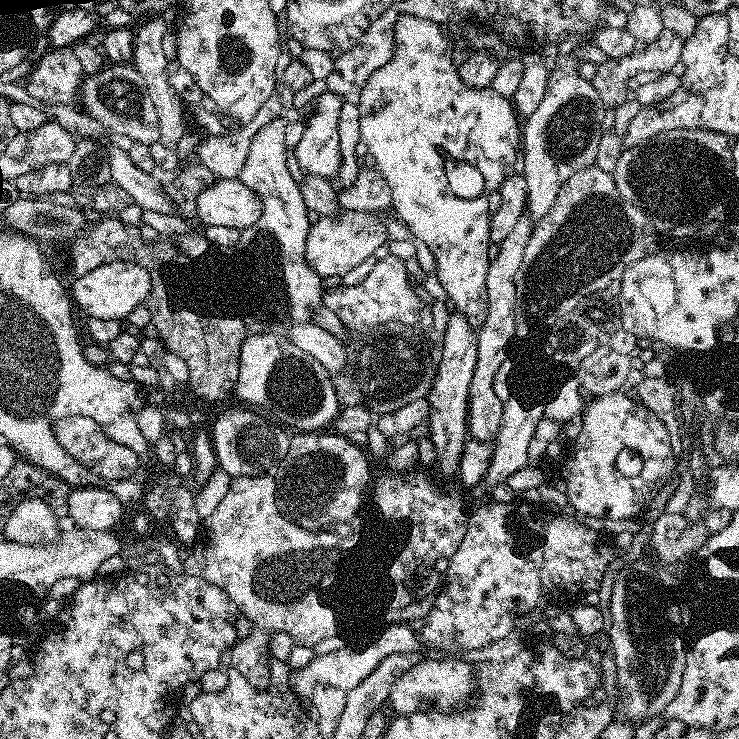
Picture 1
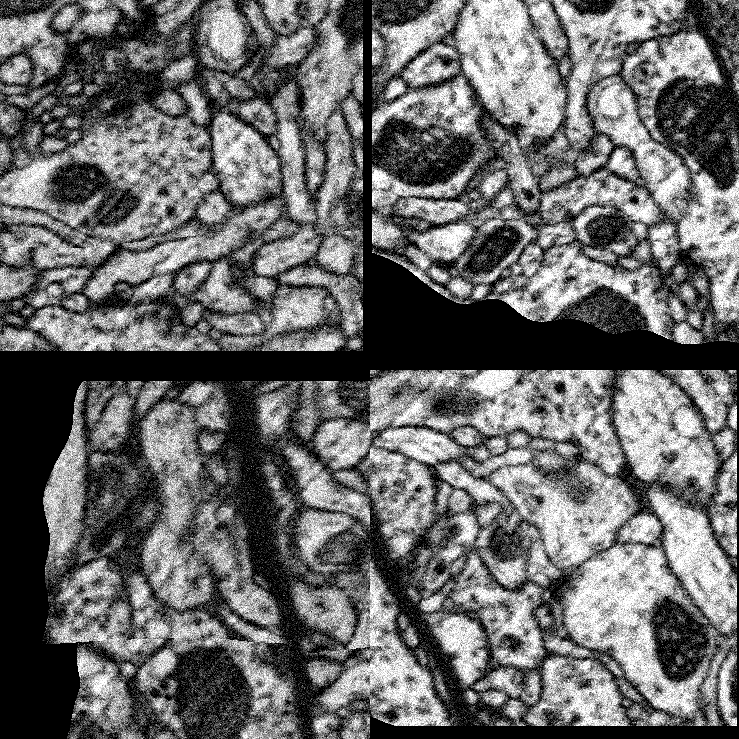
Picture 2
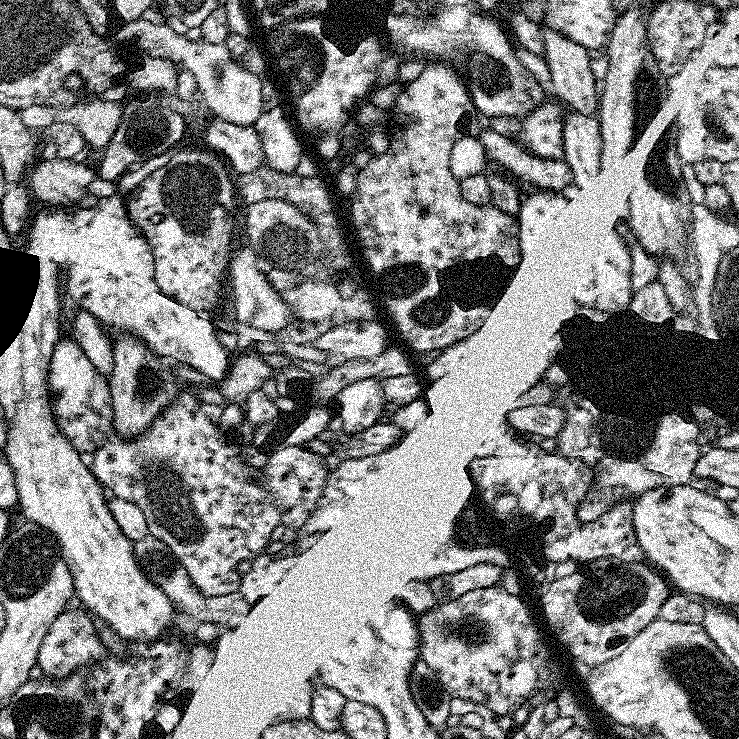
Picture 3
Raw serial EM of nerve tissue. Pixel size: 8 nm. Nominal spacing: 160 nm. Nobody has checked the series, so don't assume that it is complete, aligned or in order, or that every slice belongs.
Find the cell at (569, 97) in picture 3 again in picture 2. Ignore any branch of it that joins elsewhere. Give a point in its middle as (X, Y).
(280, 3)

